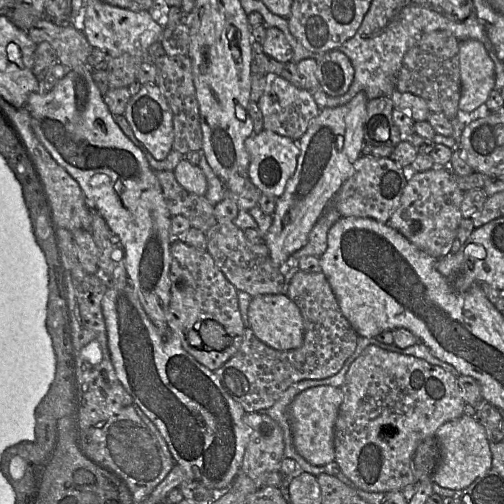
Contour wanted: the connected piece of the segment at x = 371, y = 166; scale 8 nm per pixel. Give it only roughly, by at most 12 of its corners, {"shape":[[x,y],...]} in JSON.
{"shape":[[361,155],[329,203],[341,217],[386,224],[405,172]]}

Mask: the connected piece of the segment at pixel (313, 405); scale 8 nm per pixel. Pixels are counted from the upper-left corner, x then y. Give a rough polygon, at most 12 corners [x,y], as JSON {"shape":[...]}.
{"shape":[[322,385],[290,405],[294,446],[312,465],[335,460],[341,388]]}

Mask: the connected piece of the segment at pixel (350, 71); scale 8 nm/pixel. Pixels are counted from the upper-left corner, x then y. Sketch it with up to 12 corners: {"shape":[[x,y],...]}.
{"shape":[[340,50],[318,60],[316,76],[329,96],[345,94],[354,68]]}

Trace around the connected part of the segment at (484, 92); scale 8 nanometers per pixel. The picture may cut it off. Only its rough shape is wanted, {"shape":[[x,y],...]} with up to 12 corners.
{"shape":[[459,42],[459,109],[485,105],[495,65],[485,46]]}

